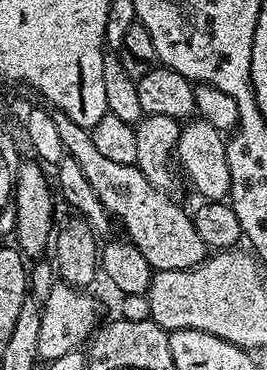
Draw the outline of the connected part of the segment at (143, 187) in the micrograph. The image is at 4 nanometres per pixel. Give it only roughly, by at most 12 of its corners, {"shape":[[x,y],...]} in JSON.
{"shape":[[48,113],[65,154],[124,224],[153,271],[192,269],[195,223],[137,165],[114,163],[89,130]]}

